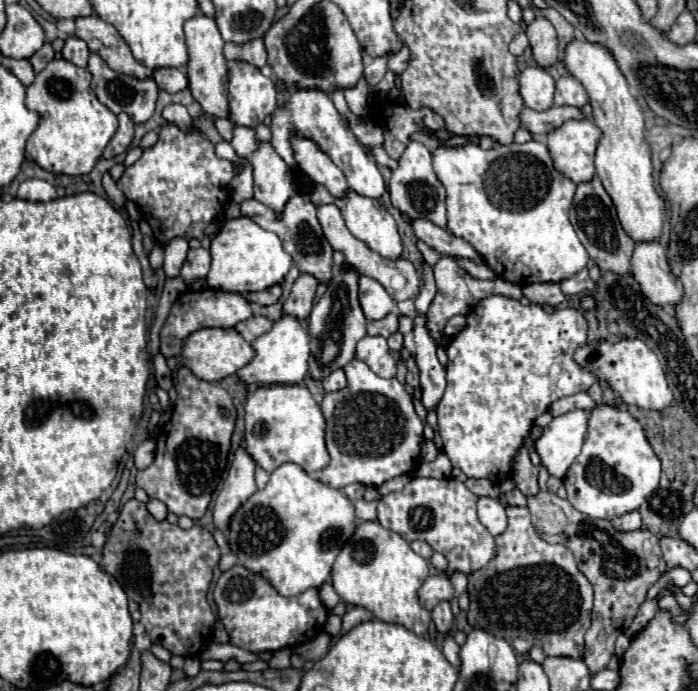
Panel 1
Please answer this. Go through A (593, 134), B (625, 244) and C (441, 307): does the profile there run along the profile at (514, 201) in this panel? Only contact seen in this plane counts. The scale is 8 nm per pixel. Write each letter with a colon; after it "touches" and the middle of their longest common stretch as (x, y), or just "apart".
A: touches (555, 165)
B: touches (574, 228)
C: touches (509, 281)

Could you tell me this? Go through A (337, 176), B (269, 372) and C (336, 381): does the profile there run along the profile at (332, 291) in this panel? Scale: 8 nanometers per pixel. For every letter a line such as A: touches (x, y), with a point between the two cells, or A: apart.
A: apart
B: touches (309, 346)
C: touches (332, 372)

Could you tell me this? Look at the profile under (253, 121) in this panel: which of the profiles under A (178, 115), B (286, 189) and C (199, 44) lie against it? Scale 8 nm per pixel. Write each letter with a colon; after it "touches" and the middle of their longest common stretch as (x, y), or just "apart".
A: apart
B: touches (245, 126)
C: touches (228, 90)

